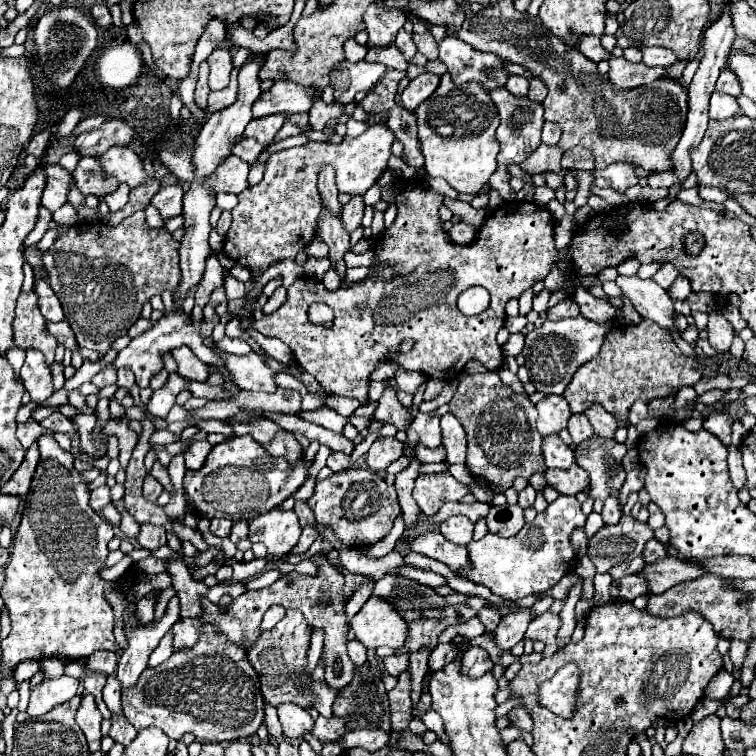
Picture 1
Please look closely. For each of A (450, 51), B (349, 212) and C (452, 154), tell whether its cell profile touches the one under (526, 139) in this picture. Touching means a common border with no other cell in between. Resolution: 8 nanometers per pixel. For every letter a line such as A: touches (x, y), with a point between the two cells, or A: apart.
A: touches (495, 85)
B: apart
C: touches (497, 114)

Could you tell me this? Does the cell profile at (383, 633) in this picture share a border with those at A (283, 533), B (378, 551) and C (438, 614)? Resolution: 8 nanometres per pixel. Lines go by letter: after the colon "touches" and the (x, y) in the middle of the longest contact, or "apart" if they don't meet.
A: apart
B: apart
C: touches (398, 613)

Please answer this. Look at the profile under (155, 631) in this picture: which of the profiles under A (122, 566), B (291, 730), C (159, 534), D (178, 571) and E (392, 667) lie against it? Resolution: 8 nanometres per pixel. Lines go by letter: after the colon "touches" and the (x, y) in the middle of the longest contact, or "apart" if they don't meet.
A: apart
B: apart
C: apart
D: touches (179, 604)
E: apart

